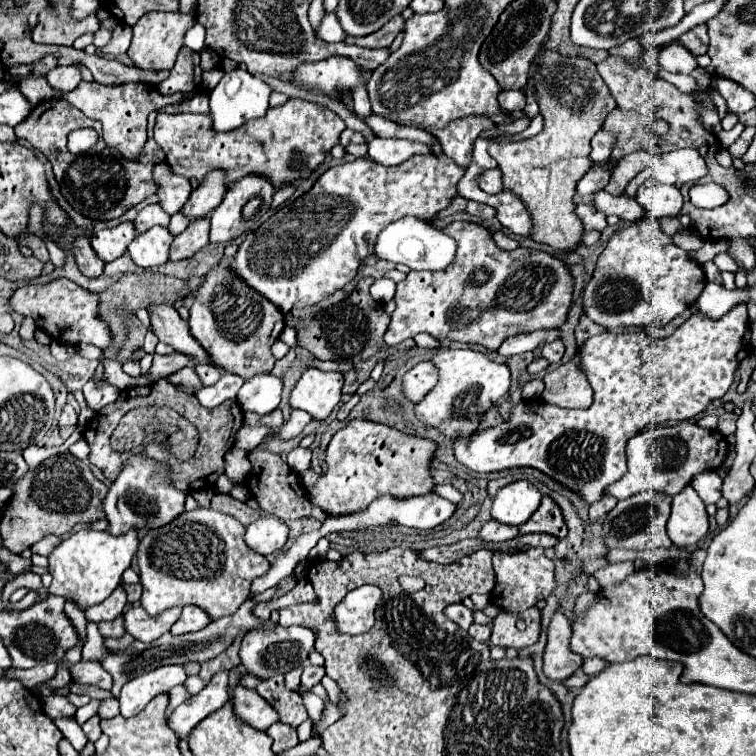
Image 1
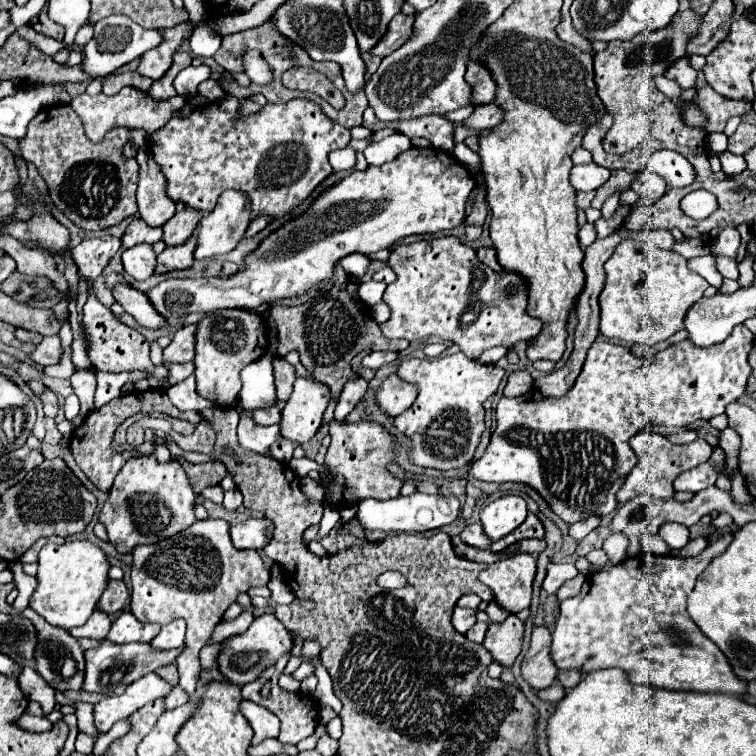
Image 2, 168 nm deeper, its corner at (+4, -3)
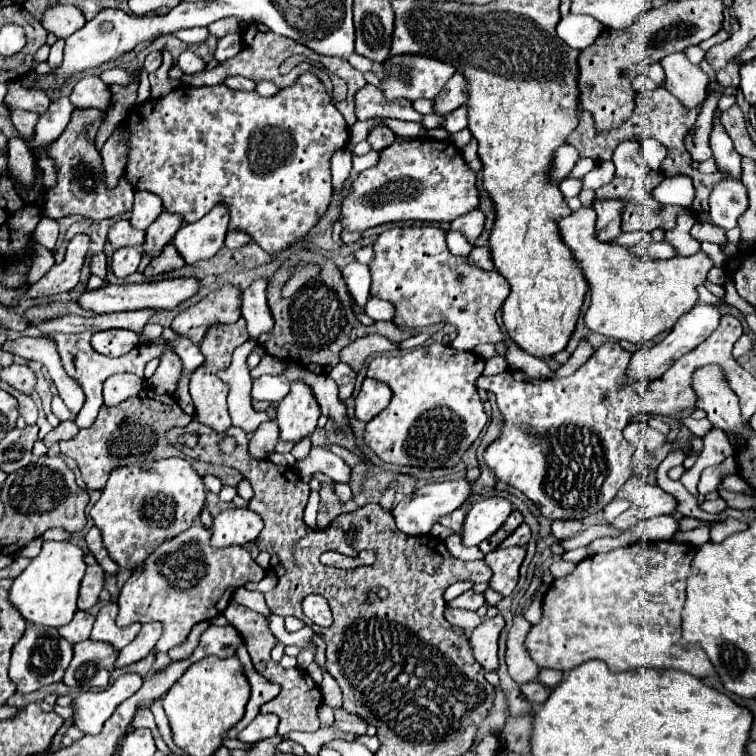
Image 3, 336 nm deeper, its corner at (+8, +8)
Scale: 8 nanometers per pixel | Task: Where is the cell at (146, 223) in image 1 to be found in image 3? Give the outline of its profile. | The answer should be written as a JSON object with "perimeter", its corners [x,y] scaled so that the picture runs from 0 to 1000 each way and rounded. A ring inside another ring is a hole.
{"perimeter":[[[157,290],[144,303],[144,319],[147,319],[149,329],[160,329],[160,327],[187,327],[189,319],[192,319],[192,306],[173,303],[173,295],[168,290]]]}

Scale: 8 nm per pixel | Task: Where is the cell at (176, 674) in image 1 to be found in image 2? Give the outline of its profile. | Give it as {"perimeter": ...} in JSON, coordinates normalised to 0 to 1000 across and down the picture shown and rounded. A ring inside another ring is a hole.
{"perimeter":[[[194,892],[168,907],[160,921],[142,921],[126,931],[126,963],[131,971],[147,966],[147,960],[160,952],[171,950],[187,934],[216,923],[226,915],[226,905],[210,897],[208,892]]]}

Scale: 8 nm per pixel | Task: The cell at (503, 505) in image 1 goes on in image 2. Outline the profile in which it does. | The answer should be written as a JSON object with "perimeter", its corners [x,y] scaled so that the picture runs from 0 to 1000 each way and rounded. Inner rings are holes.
{"perimeter":[[[665,656],[636,675],[639,704],[655,717],[679,704],[697,685],[694,661],[687,656]]]}

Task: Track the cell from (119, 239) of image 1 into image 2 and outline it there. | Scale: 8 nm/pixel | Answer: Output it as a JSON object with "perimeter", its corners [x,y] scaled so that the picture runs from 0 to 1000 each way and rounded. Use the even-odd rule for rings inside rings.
{"perimeter":[[[149,312],[110,317],[94,331],[94,341],[102,352],[102,365],[115,373],[126,370],[157,328],[160,328],[160,317]]]}

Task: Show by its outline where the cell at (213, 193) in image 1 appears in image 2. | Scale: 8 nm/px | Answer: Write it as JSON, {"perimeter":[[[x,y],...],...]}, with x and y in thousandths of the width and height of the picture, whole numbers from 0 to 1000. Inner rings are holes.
{"perimeter":[[[253,275],[231,280],[231,286],[216,296],[216,320],[221,325],[242,323],[247,315],[253,315],[263,291],[266,291],[266,283],[255,280]]]}

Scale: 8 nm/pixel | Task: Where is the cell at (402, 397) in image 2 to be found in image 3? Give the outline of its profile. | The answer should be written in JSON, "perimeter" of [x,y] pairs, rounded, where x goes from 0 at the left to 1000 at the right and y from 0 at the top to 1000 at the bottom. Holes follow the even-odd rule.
{"perimeter":[[[485,499],[470,528],[470,549],[478,557],[491,557],[491,552],[501,549],[515,536],[515,530],[517,530],[517,515],[512,515],[507,504],[491,504]]]}

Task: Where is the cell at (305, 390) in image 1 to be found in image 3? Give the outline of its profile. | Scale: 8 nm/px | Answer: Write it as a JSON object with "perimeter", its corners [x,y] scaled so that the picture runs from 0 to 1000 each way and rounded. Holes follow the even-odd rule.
{"perimeter":[[[388,504],[382,522],[366,538],[366,562],[374,583],[393,586],[414,573],[422,554],[422,533],[403,504]]]}

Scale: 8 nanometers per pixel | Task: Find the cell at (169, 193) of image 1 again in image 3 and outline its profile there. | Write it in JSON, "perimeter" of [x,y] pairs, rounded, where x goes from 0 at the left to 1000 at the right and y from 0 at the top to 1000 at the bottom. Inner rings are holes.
{"perimeter":[[[179,255],[179,269],[173,279],[173,298],[181,303],[194,303],[216,279],[216,269],[205,255]]]}

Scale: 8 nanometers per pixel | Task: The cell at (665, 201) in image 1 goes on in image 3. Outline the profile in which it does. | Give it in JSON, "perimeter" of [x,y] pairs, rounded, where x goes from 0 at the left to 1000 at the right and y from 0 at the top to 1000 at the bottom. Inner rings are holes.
{"perimeter":[[[843,187],[819,189],[813,202],[811,202],[811,216],[816,221],[819,234],[843,237],[843,234],[858,229],[856,216],[851,213],[851,202],[845,202],[845,189]]]}

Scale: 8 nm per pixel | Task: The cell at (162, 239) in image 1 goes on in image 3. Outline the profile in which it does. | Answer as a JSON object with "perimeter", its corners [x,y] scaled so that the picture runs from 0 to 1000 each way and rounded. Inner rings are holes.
{"perimeter":[[[163,327],[163,329],[155,329],[149,335],[144,356],[155,366],[168,366],[168,364],[173,364],[173,361],[181,358],[184,345],[187,345],[187,332],[184,329],[179,329],[179,327]]]}

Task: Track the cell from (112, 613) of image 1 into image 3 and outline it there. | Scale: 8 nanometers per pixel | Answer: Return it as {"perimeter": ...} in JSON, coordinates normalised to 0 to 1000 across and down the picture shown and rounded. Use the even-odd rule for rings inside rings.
{"perimeter":[[[102,808],[99,816],[97,816],[97,821],[89,824],[89,827],[83,827],[83,832],[78,832],[78,837],[81,837],[81,843],[86,843],[94,851],[104,851],[104,848],[118,845],[123,824],[126,824],[126,816],[120,811]]]}

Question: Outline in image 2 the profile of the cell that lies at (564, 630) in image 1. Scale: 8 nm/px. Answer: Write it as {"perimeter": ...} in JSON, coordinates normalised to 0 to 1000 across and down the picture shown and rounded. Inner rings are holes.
{"perimeter":[[[721,828],[705,831],[700,860],[689,873],[689,894],[708,913],[718,913],[734,905],[734,894],[739,889],[734,878],[729,878],[726,854],[729,854],[726,833]]]}

